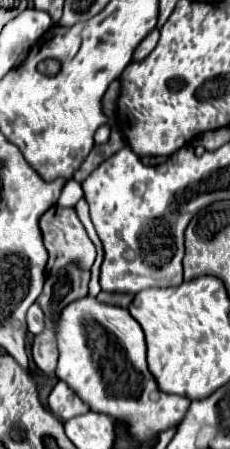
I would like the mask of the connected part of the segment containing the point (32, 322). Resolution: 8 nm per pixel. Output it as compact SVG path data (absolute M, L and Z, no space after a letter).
M37 303L27 311L27 327L33 335L38 335L45 329L45 317L43 317L43 311Z

